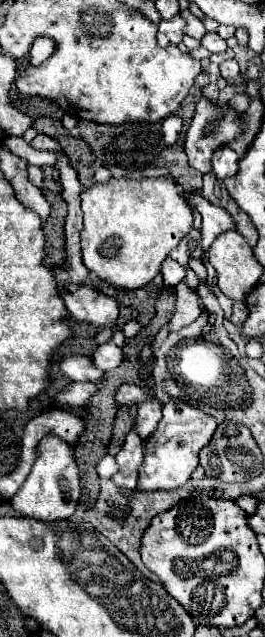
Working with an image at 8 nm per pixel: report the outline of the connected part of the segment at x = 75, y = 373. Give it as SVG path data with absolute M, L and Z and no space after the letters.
M70 356L62 360L60 368L74 382L100 382L104 378L104 372L100 372L88 356Z

